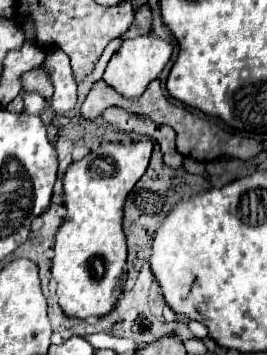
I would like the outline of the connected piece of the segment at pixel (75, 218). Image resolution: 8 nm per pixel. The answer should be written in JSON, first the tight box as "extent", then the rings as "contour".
{"extent":[52,138,152,318],"contour":[[[144,138],[132,144],[98,146],[88,156],[68,166],[64,180],[62,180],[64,206],[68,214],[56,232],[54,262],[52,262],[52,276],[58,284],[56,294],[66,316],[78,316],[78,318],[104,316],[114,308],[116,298],[120,294],[122,276],[126,272],[126,238],[122,232],[122,206],[124,206],[128,192],[146,172],[150,154],[152,154],[152,140]]]}

